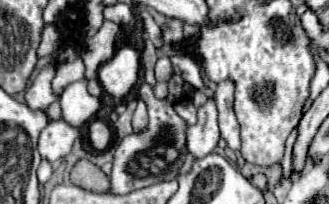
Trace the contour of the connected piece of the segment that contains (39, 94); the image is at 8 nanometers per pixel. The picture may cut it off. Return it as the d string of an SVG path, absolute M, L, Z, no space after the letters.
M47 63L35 77L35 81L25 91L25 103L29 109L41 109L47 111L47 107L53 101L59 101L59 95L53 93L51 81L57 73L57 63Z

